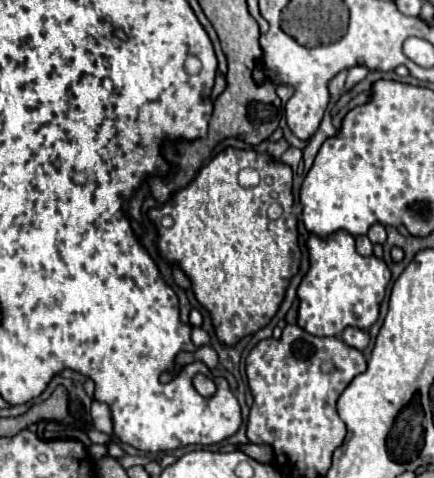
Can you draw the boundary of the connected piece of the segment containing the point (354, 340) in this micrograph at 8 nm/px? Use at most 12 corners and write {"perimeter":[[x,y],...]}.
{"perimeter":[[348,327],[342,341],[362,351],[370,337],[362,329]]}

